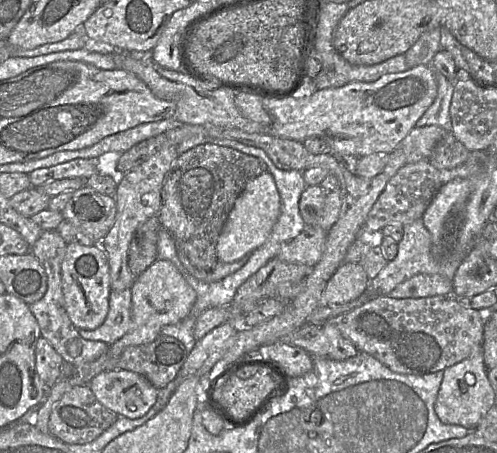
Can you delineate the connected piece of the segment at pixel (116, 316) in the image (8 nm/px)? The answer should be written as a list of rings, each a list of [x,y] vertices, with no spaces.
[[[111,289],[109,311],[105,321],[94,330],[77,329],[87,340],[101,341],[109,345],[120,340],[130,328],[131,291]]]

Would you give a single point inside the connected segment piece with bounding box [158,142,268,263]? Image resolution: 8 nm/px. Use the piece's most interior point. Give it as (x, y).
(199, 191)

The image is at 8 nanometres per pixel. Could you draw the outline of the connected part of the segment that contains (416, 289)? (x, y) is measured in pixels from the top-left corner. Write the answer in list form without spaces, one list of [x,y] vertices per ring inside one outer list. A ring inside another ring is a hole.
[[[417,274],[397,285],[388,295],[392,298],[425,298],[452,295],[453,280],[439,275]]]

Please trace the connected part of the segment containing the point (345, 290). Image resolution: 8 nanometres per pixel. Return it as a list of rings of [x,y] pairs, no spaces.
[[[342,262],[328,280],[323,304],[341,305],[360,297],[368,287],[368,275],[360,263]]]

